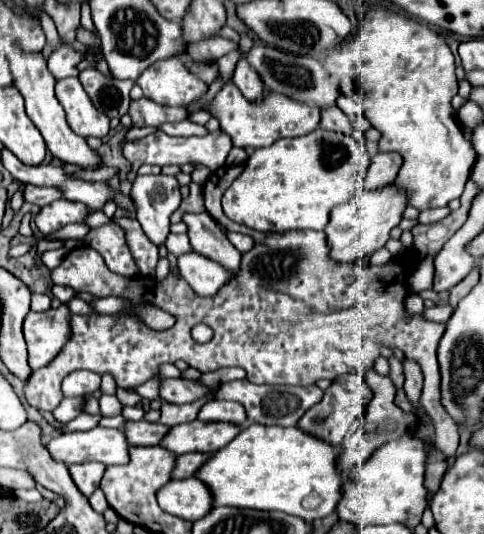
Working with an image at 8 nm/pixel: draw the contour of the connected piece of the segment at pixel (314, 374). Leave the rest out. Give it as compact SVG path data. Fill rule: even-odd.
M217 213L213 219L219 225L227 227L229 231L245 233L255 239L253 251L243 255L243 263L241 263L243 289L233 289L233 285L225 283L225 287L221 289L221 293L217 293L217 297L203 299L203 297L195 297L189 285L183 279L175 279L173 275L169 275L165 281L155 281L147 277L127 279L127 277L111 273L103 257L85 245L73 249L63 259L63 263L57 269L53 269L53 283L69 285L69 287L75 287L77 291L89 291L97 297L121 295L133 303L153 303L173 313L177 317L177 323L167 331L153 331L147 325L143 325L137 317L131 317L131 315L91 315L91 317L71 315L71 341L61 349L61 353L47 367L33 371L23 383L23 393L31 407L39 411L53 411L63 399L63 391L61 391L63 377L67 377L69 373L77 369L89 369L99 375L111 373L119 387L129 389L157 377L159 367L163 363L175 363L177 359L183 359L191 367L201 369L203 373L215 371L219 367L231 367L231 365L243 367L247 371L247 379L257 385L261 383L313 385L319 379L333 381L335 377L343 373L351 373L351 371L365 375L365 369L373 367L373 361L379 357L379 347L383 345L383 347L399 347L405 353L405 357L415 359L421 365L421 371L425 377L423 391L421 391L423 393L421 405L427 411L427 415L433 419L435 445L447 459L455 455L457 445L459 445L459 433L457 433L457 423L449 417L449 413L441 405L441 387L439 387L441 377L439 377L439 363L437 363L437 345L445 331L445 325L425 321L421 315L413 315L413 317L405 315L403 301L407 297L407 289L403 283L403 269L397 263L389 265L389 273L385 267L383 269L373 267L371 271L371 267L363 267L363 265L357 265L357 267L333 265L333 261L329 261L327 257L323 231L261 233L245 225L237 225L235 221L229 221L225 213ZM197 323L211 325L215 333L213 339L205 345L199 345L191 337L191 329Z

